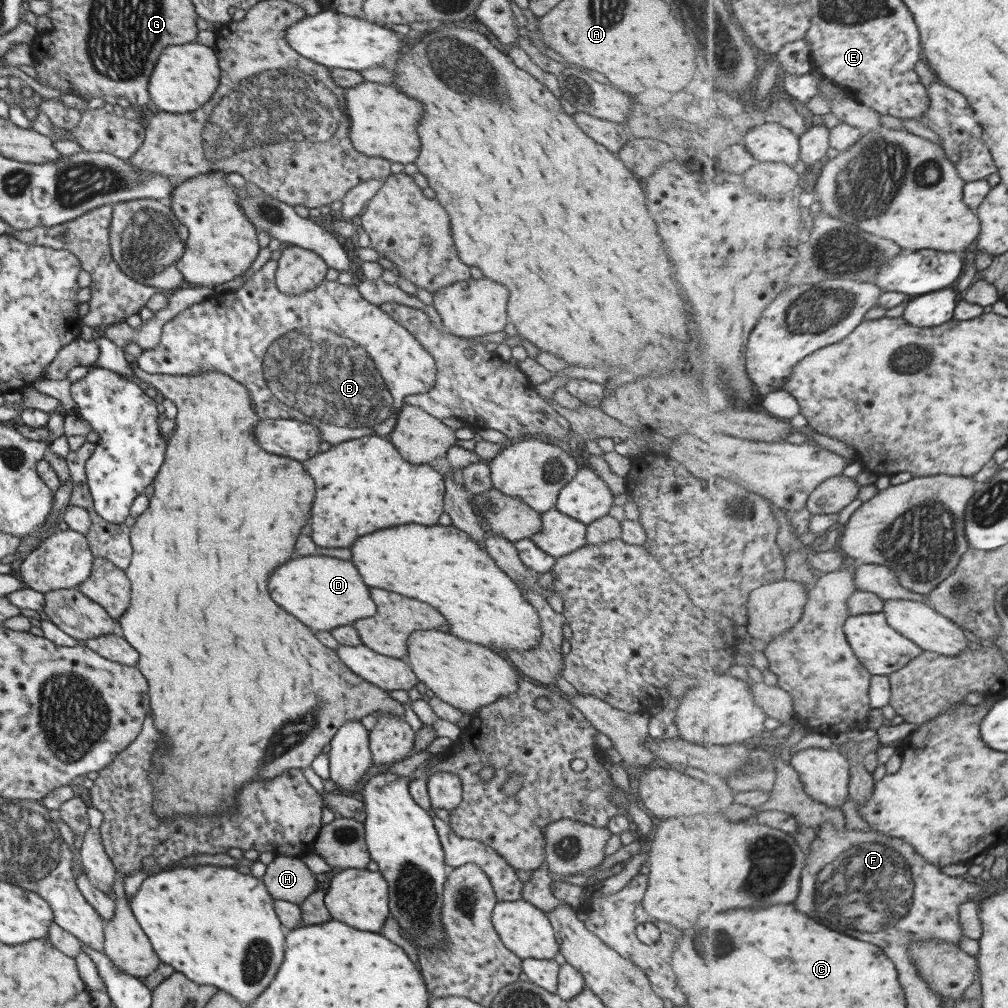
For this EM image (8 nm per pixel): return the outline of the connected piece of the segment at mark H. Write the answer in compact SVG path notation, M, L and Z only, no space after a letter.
M275 856L260 879L274 900L299 904L315 891L315 877L298 857Z

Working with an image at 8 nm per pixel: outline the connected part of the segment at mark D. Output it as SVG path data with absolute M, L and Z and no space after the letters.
M299 556L277 566L267 580L271 600L285 612L295 616L307 628L330 632L339 624L349 624L359 618L373 616L375 606L367 586L351 562L327 556Z

